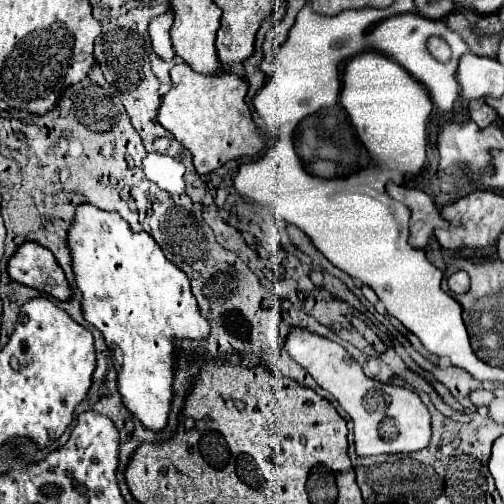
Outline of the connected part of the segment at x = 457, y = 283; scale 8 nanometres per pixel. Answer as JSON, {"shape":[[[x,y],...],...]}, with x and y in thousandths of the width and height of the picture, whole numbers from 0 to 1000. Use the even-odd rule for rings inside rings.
{"shape":[[[903,538],[891,554],[887,554],[887,562],[891,562],[891,573],[899,577],[899,581],[923,581],[927,573],[931,573],[931,546],[923,542],[923,538]]]}

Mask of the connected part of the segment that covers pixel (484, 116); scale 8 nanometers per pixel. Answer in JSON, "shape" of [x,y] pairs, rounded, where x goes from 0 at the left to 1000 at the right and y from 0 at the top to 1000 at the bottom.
{"shape":[[[958,192],[946,196],[946,200],[938,200],[938,204],[931,204],[931,224],[935,224],[935,236],[938,236],[946,248],[954,248],[954,252],[974,248],[974,244],[986,236],[982,216],[970,212]]]}

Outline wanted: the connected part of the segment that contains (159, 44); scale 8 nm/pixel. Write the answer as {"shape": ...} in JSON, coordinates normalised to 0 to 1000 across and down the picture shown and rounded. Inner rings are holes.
{"shape":[[[331,22],[327,30],[304,34],[300,50],[296,50],[296,69],[300,69],[304,101],[319,117],[327,117],[327,121],[339,121],[347,113],[347,101],[339,93],[339,73],[335,73],[339,50],[343,50],[343,26],[339,22]]]}

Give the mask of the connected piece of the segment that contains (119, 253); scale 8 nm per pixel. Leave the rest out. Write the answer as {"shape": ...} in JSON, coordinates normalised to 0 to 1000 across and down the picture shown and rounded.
{"shape":[[[165,403],[153,411],[149,438],[137,454],[137,494],[145,510],[145,538],[153,550],[153,569],[165,585],[165,621],[169,633],[188,645],[220,696],[224,724],[232,736],[232,772],[248,796],[248,808],[280,835],[288,851],[308,859],[331,847],[339,796],[343,796],[343,736],[347,736],[347,700],[355,696],[351,677],[403,677],[415,669],[419,649],[411,633],[399,629],[391,597],[379,581],[371,546],[323,510],[319,490],[296,462],[260,458],[256,442],[240,435],[236,423],[216,423],[192,415],[188,407]]]}

